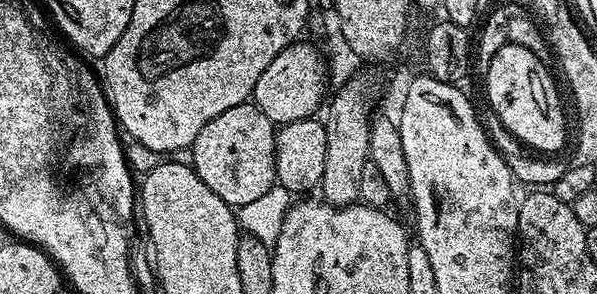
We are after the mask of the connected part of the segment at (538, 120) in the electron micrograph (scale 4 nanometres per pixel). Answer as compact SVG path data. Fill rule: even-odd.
M503 44L485 67L485 74L490 113L497 115L508 132L527 148L544 150L544 155L551 156L556 153L554 150L562 148L567 138L567 122L563 119L559 90L547 69L548 63L533 56L529 48Z

